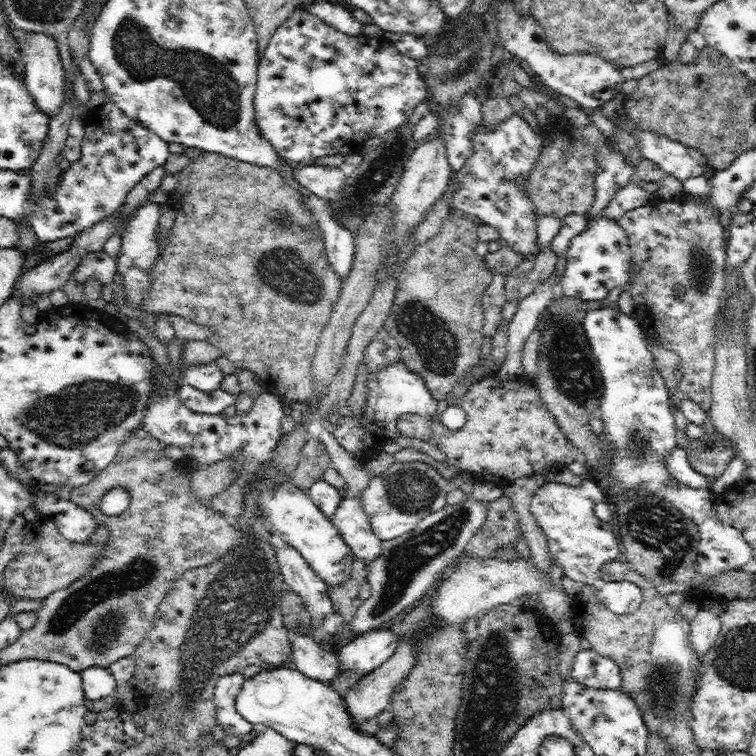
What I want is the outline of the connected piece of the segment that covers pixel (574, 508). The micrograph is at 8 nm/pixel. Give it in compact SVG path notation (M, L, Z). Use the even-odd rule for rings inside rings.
M591 475L582 477L582 482L575 487L546 480L531 498L530 510L538 526L546 534L551 560L562 568L565 576L576 582L594 586L598 596L604 594L600 601L610 600L614 598L614 592L618 592L614 600L618 608L614 608L614 613L633 614L638 610L638 606L641 606L642 587L639 587L637 582L630 584L630 581L606 581L601 575L602 566L610 561L618 560L620 556L615 525L601 521L594 512L594 506L604 500L607 500L605 489Z

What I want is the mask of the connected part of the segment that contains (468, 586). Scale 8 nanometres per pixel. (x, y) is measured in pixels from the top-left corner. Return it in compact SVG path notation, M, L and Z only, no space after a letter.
M464 553L455 564L453 573L438 586L431 599L431 612L438 615L440 623L460 627L469 622L470 618L480 617L501 604L515 603L524 595L539 599L546 616L556 627L571 612L571 598L564 590L557 589L534 563L522 559L521 555L512 562L506 562L497 556L470 557Z

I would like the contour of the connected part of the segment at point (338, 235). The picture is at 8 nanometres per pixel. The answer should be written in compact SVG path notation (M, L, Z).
M303 195L301 204L309 208L315 216L318 227L322 229L325 251L336 275L346 281L354 262L354 235L332 216L330 201L317 195Z

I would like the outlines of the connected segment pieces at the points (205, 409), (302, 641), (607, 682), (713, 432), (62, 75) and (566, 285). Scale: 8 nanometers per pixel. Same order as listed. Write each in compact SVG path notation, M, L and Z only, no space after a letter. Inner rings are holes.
M182 384L177 390L180 401L193 412L203 414L221 414L224 408L235 404L237 395L220 388L214 392L202 392L190 384Z
M290 635L292 644L292 655L290 665L304 673L309 678L321 681L330 685L337 677L340 677L340 662L337 654L329 652L329 648L325 648L319 643L319 639L306 635Z
M582 650L570 670L574 681L594 690L621 689L621 672L614 660L590 650Z
M706 423L702 428L704 434L698 440L688 438L689 443L684 451L694 470L715 480L736 457L736 449L712 424Z
M10 27L9 31L16 37L21 47L21 53L25 64L25 83L34 99L34 103L40 107L40 111L48 117L59 113L62 103L65 101L66 70L60 58L58 45L54 37L40 32L28 32Z
M606 217L594 218L587 222L586 228L578 233L568 245L566 256L566 270L560 282L558 292L566 296L580 297L586 301L600 301L608 296L608 292L616 287L626 287L630 280L630 266L632 262L631 246L625 230L614 219Z

